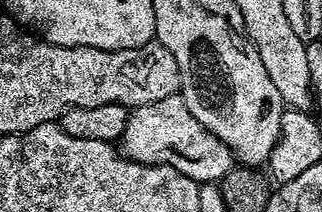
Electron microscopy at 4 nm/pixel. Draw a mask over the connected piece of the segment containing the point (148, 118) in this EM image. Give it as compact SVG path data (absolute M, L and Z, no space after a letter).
M179 95L161 99L157 103L134 106L127 114L127 126L121 138L121 149L125 156L137 163L171 165L177 171L181 171L181 175L189 175L189 179L200 183L218 183L233 168L231 148L221 143L221 139L217 139L209 130L203 129L201 123L197 123L197 119L193 119L189 107Z

